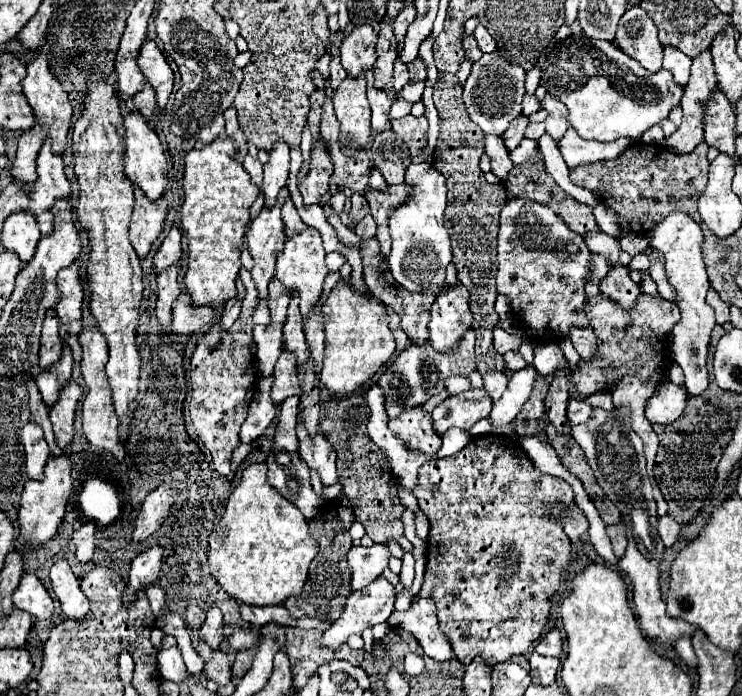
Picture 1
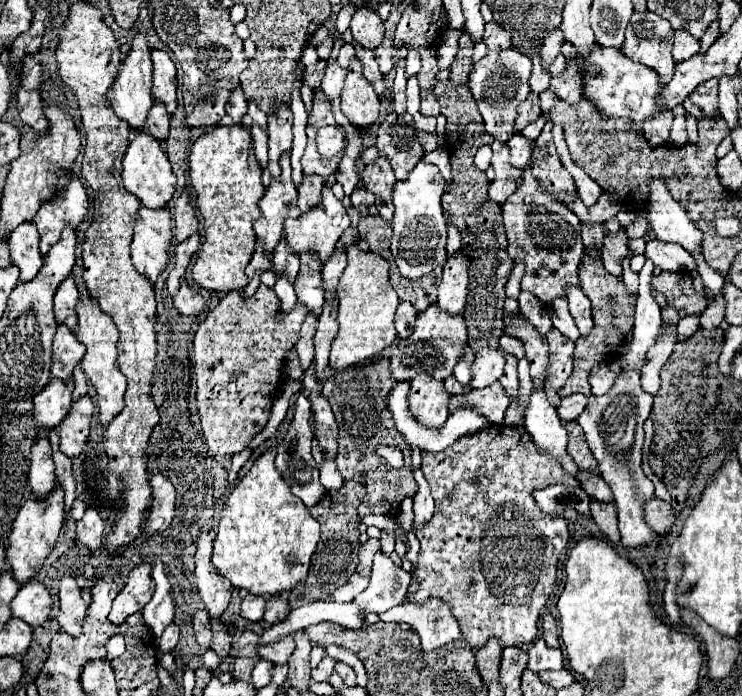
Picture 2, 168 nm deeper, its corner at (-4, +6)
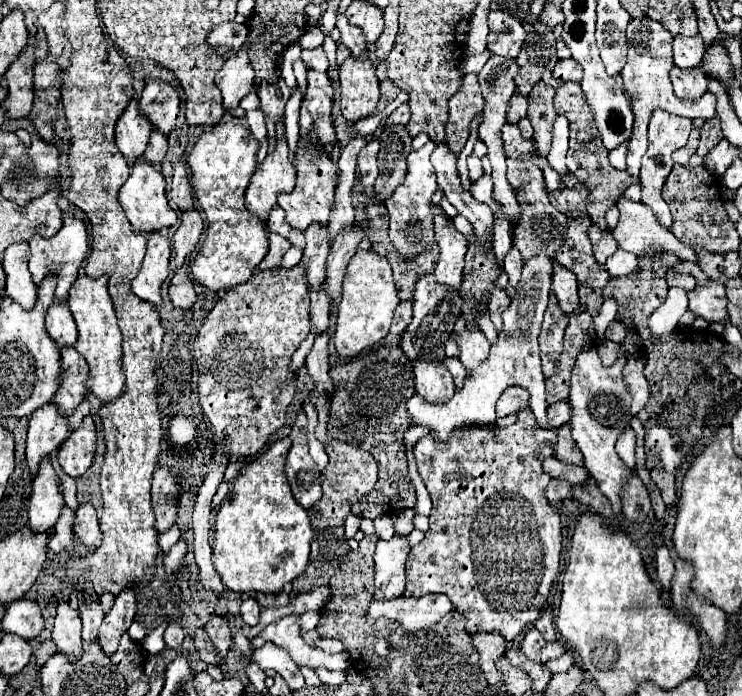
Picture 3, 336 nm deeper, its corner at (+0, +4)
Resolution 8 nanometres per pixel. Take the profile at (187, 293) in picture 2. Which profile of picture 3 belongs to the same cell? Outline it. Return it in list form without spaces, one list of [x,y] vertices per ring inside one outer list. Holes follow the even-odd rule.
[[[177,270],[171,284],[169,284],[169,298],[175,308],[187,310],[195,304],[195,290],[193,290],[193,280],[189,278],[187,270]]]

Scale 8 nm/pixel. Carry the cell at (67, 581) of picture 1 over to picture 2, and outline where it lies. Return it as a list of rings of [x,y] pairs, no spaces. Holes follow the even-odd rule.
[[[63,576],[59,582],[59,614],[57,622],[63,632],[69,636],[79,636],[83,618],[85,618],[85,602],[81,600],[81,588],[77,586],[73,576]]]

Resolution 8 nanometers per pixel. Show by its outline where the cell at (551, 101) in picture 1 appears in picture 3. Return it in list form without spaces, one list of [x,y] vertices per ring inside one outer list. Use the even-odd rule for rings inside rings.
[[[569,58],[569,60],[559,60],[553,68],[553,78],[561,80],[561,82],[581,82],[581,76],[583,76],[583,70],[581,66]]]

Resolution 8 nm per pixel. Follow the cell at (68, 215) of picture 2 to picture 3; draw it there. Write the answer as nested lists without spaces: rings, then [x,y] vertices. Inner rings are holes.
[[[65,214],[63,226],[55,236],[43,238],[41,234],[33,234],[33,238],[29,240],[29,246],[31,246],[29,270],[33,274],[33,282],[39,286],[39,282],[49,272],[55,272],[57,278],[59,278],[57,290],[55,290],[55,300],[65,300],[71,284],[77,280],[79,266],[81,266],[81,262],[83,262],[83,258],[87,254],[87,226],[85,226],[85,222],[81,218],[75,218],[73,214]]]

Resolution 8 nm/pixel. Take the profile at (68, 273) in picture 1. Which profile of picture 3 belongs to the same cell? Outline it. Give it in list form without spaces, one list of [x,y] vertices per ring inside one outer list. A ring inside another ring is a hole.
[[[53,302],[47,310],[47,332],[57,346],[73,346],[77,340],[77,328],[67,302]]]

